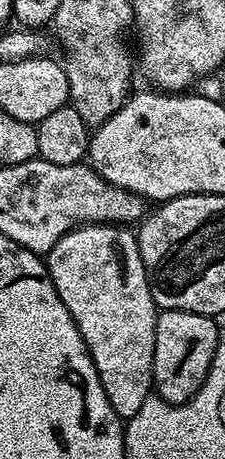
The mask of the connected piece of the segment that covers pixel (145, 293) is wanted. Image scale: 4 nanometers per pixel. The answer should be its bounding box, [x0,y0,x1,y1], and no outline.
[46,223,158,421]

